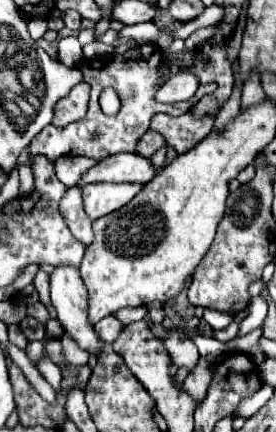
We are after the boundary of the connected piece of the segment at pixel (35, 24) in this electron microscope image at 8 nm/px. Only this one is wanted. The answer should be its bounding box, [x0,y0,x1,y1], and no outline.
[27,17,47,41]

